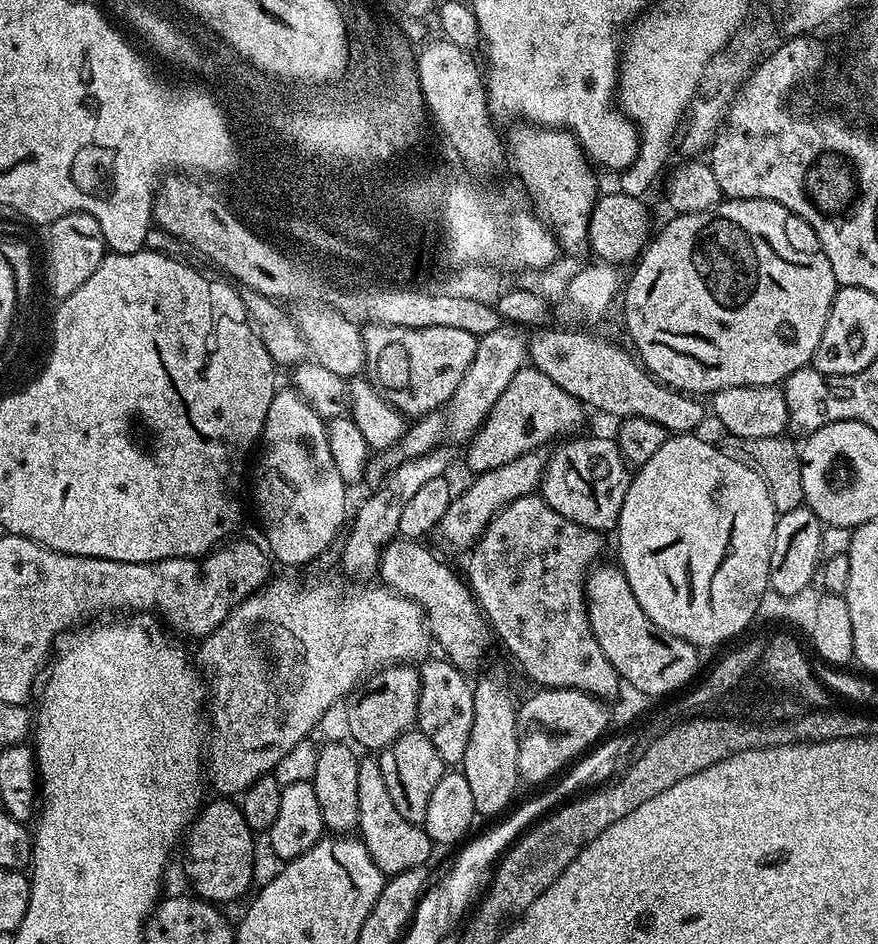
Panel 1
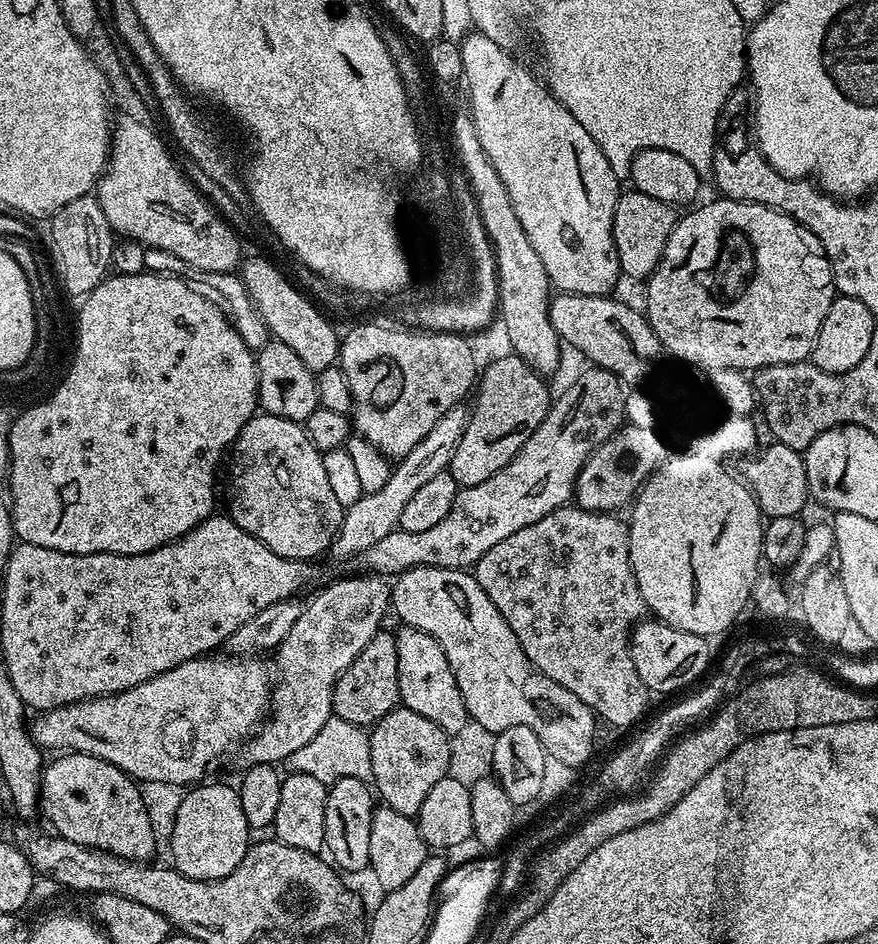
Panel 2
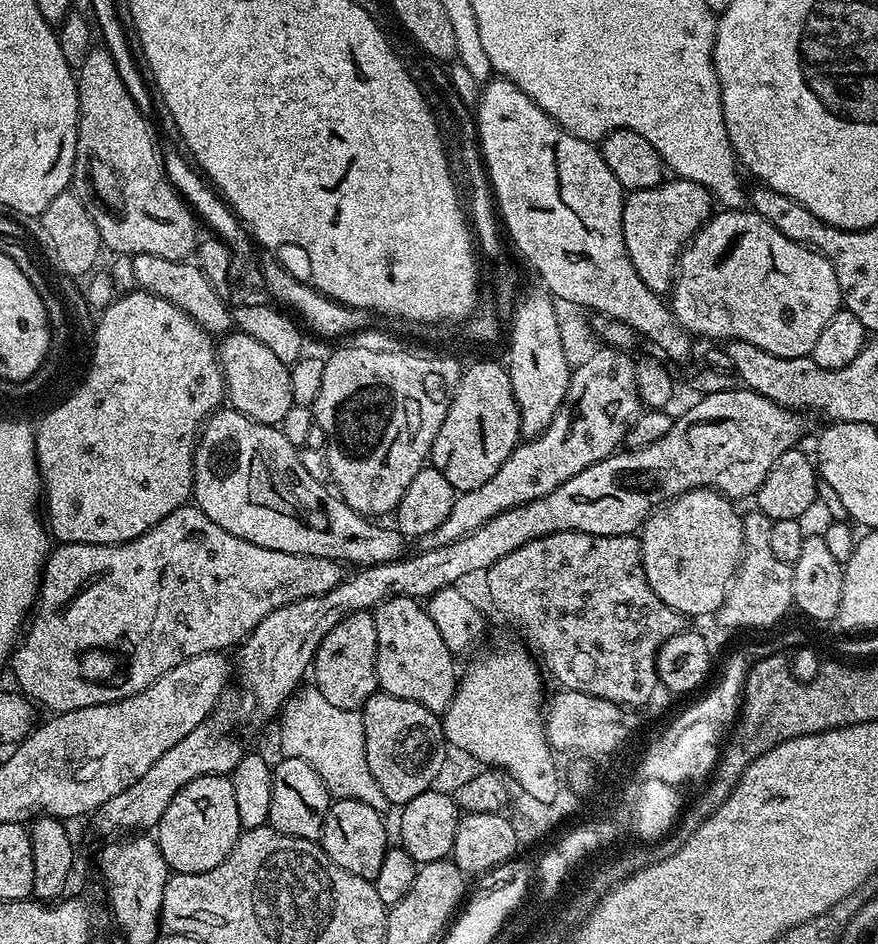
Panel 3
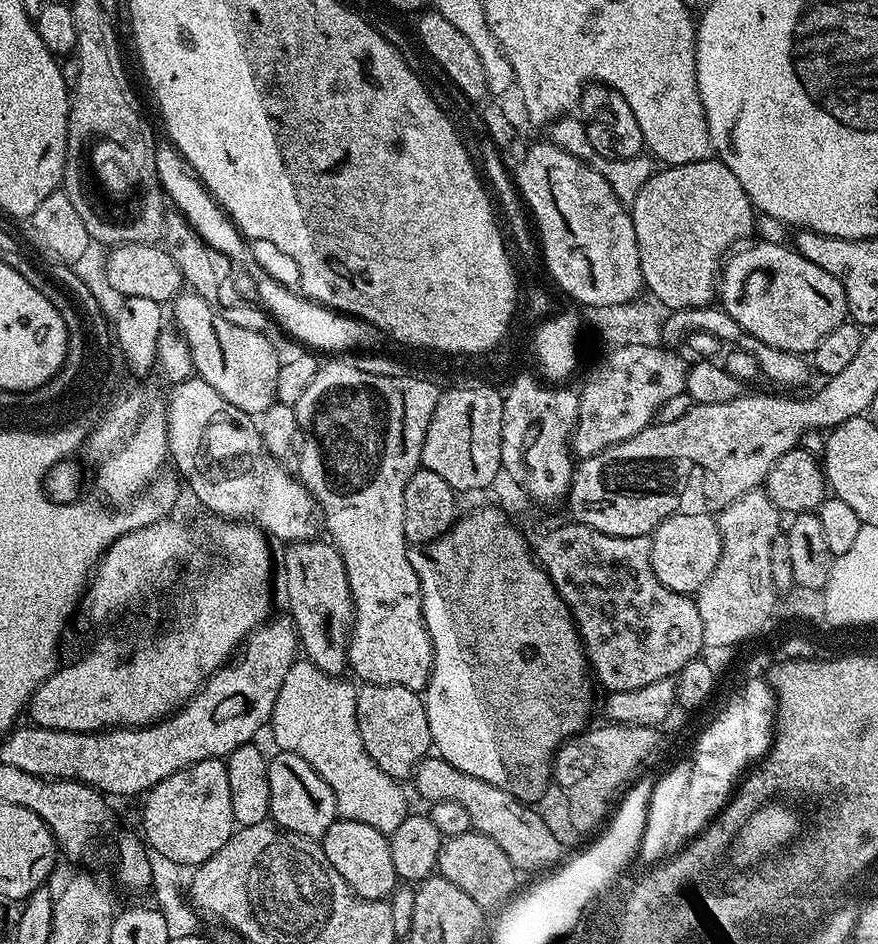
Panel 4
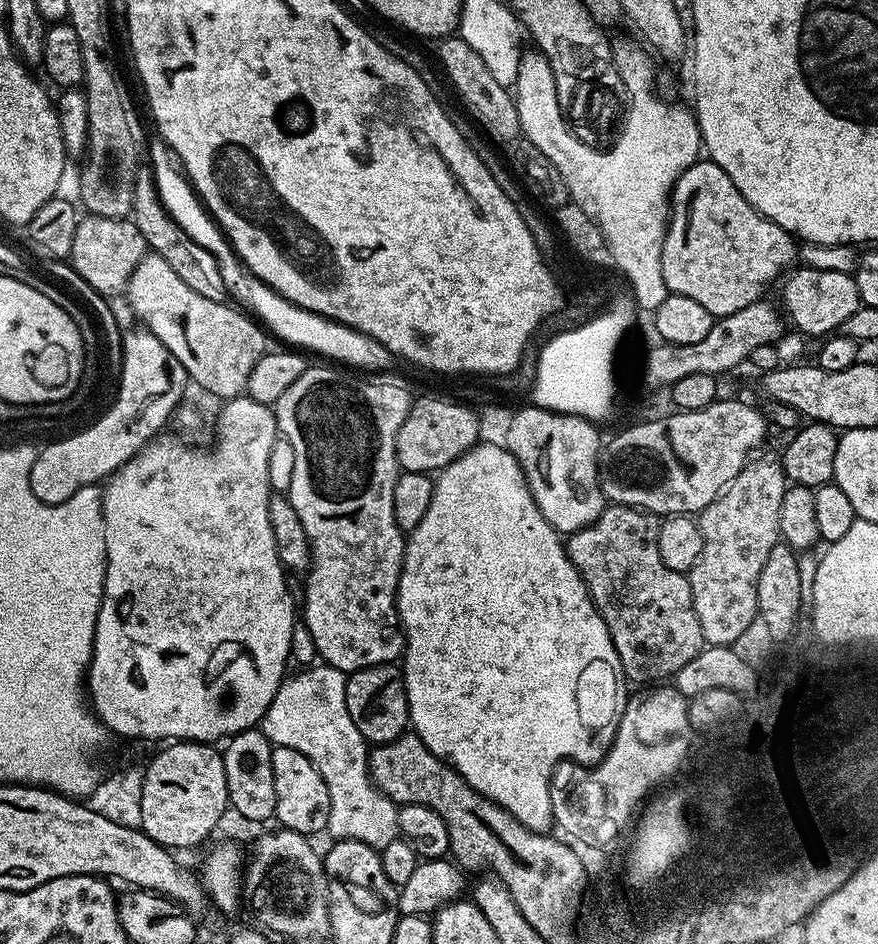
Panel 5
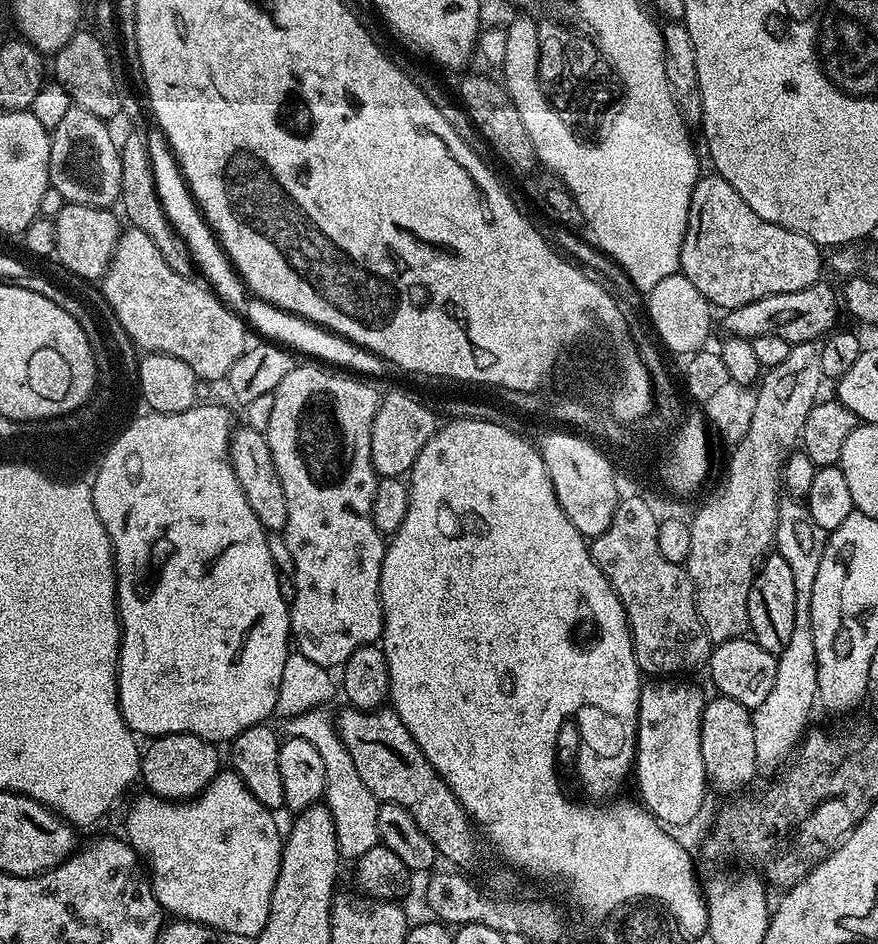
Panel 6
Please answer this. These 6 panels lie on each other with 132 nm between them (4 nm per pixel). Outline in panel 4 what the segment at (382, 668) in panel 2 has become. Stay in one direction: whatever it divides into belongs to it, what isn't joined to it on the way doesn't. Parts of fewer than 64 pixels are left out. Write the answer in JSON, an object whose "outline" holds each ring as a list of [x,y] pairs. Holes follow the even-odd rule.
{"outline":[[[327,539],[297,540],[284,552],[284,596],[298,635],[298,644],[311,664],[337,678],[348,668],[348,638],[352,635],[352,595],[340,552]]]}

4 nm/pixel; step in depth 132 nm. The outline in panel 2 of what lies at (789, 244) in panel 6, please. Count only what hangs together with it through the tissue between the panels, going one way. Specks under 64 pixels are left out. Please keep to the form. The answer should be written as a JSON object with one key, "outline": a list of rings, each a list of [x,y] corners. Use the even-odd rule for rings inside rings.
{"outline":[[[624,190],[617,195],[612,219],[612,237],[620,270],[625,277],[629,276],[630,279],[640,280],[640,282],[647,281],[658,266],[660,255],[664,252],[677,219],[678,212],[673,205],[658,202],[658,198],[650,198],[650,194]]]}

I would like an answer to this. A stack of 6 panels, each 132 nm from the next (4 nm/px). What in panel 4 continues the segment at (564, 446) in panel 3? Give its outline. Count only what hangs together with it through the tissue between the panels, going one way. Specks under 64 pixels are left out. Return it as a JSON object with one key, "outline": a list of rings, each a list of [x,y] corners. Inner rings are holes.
{"outline":[[[654,345],[613,347],[608,352],[609,356],[585,378],[584,388],[579,389],[580,409],[576,428],[572,431],[571,442],[572,451],[577,457],[587,458],[618,442],[626,442],[630,438],[634,438],[634,434],[638,434],[657,419],[662,405],[670,402],[670,398],[674,398],[674,394],[682,394],[686,391],[690,364],[676,352],[679,351]]]}

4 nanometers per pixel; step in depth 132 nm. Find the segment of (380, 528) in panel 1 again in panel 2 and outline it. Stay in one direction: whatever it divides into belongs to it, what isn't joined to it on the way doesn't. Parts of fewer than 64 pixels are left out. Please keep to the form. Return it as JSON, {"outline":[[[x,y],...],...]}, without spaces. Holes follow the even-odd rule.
{"outline":[[[356,575],[360,576],[348,576],[326,585],[309,604],[305,603],[290,634],[275,649],[270,719],[243,745],[245,765],[276,766],[286,762],[294,750],[302,750],[302,746],[306,746],[306,742],[310,742],[310,738],[314,738],[334,715],[332,695],[336,679],[351,666],[358,654],[362,654],[366,642],[378,635],[380,619],[390,608],[390,584],[385,577]]]}

